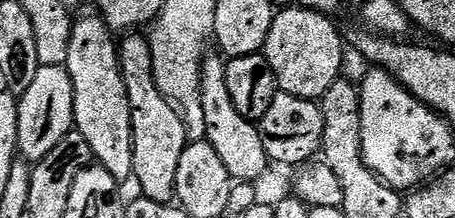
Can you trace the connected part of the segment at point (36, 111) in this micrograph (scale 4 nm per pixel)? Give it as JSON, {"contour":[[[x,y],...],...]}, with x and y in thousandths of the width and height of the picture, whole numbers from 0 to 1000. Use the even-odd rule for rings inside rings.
{"contour":[[[88,298],[64,417],[40,450],[37,702],[48,734],[75,748],[99,729],[143,619],[158,606],[165,564],[160,509],[160,381],[136,298]]]}

